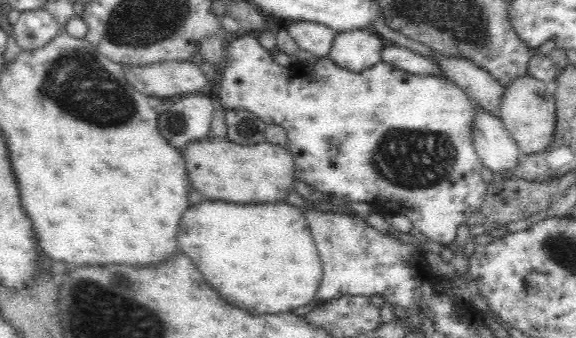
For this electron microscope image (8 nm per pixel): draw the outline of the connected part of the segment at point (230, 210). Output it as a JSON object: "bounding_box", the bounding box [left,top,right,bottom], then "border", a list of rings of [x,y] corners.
{"bounding_box":[178,200,322,314],"border":[[[203,200],[183,212],[178,233],[179,253],[187,255],[207,283],[229,303],[249,313],[282,314],[314,302],[322,278],[322,261],[307,219],[287,202],[238,204]]]}

